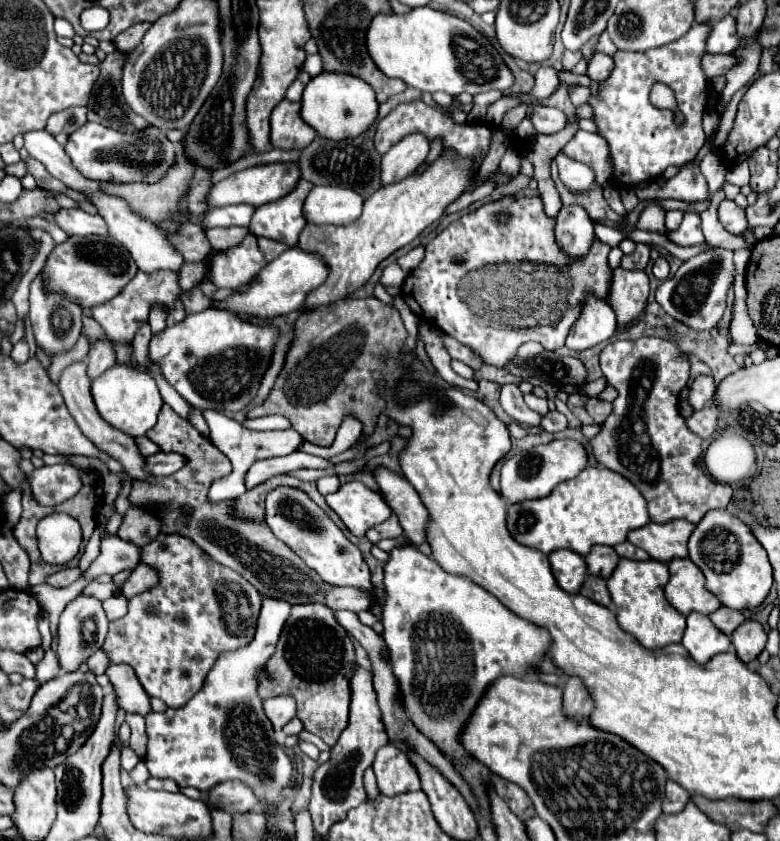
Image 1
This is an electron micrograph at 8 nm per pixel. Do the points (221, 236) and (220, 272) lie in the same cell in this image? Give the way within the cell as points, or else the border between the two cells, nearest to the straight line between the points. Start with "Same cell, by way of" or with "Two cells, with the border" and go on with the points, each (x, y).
Two cells, with the border (212, 250), (226, 251), (227, 249), (235, 248), (237, 245), (239, 245), (239, 243), (241, 243), (241, 241), (243, 241), (243, 239), (250, 232)

